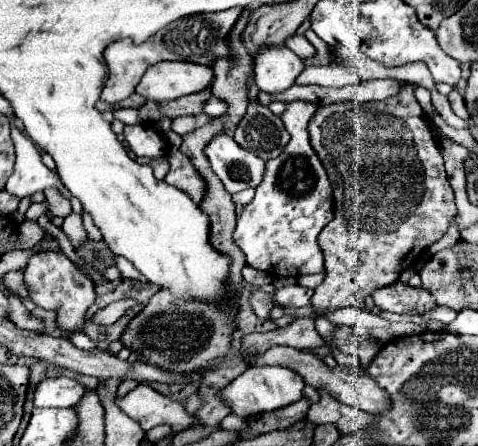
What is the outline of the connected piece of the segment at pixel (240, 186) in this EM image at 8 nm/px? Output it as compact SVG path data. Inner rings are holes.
M217 136L205 148L205 152L213 172L219 176L229 194L241 192L245 188L257 188L261 184L265 162L259 156L239 148L233 136Z

